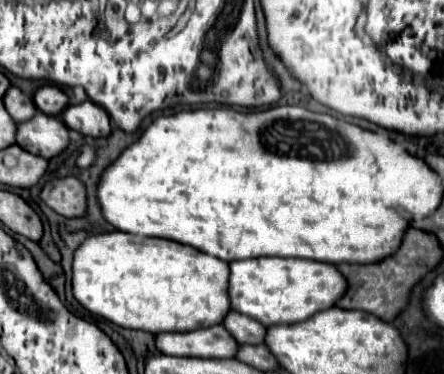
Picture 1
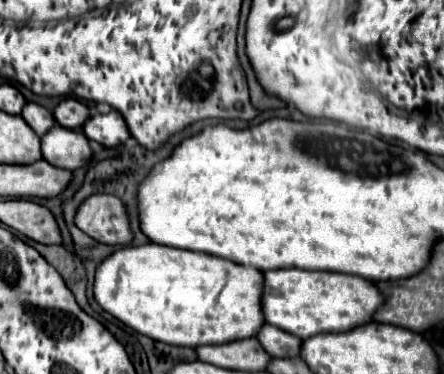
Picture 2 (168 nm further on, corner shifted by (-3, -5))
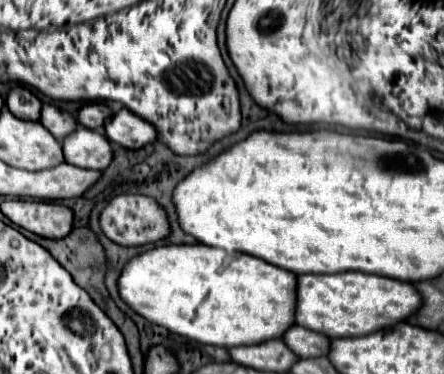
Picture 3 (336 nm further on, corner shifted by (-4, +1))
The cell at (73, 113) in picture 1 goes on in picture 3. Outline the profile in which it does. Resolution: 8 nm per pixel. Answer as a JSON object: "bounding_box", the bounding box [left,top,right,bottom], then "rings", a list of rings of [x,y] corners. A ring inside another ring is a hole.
{"bounding_box":[103,108,155,148],"rings":[[[127,108],[115,112],[103,126],[105,136],[111,142],[121,144],[123,148],[141,148],[147,142],[155,140],[155,128],[149,122],[143,122],[139,116],[131,114]]]}

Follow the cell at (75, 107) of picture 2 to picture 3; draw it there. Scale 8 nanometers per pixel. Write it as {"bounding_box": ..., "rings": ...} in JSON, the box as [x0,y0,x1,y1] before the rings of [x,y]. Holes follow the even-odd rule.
{"bounding_box":[75,102,111,128],"rings":[[[91,102],[91,104],[85,104],[81,106],[77,112],[75,112],[75,118],[81,126],[85,128],[101,128],[101,124],[105,124],[105,120],[111,116],[111,110],[101,104],[101,102]]]}

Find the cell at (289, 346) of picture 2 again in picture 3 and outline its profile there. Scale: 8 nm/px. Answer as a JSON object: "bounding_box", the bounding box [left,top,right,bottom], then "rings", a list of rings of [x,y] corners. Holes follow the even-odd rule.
{"bounding_box":[281,324,329,358],"rings":[[[297,324],[289,326],[281,340],[299,358],[315,358],[315,356],[325,356],[329,352],[329,338],[325,334],[317,334],[313,330],[301,328]]]}

